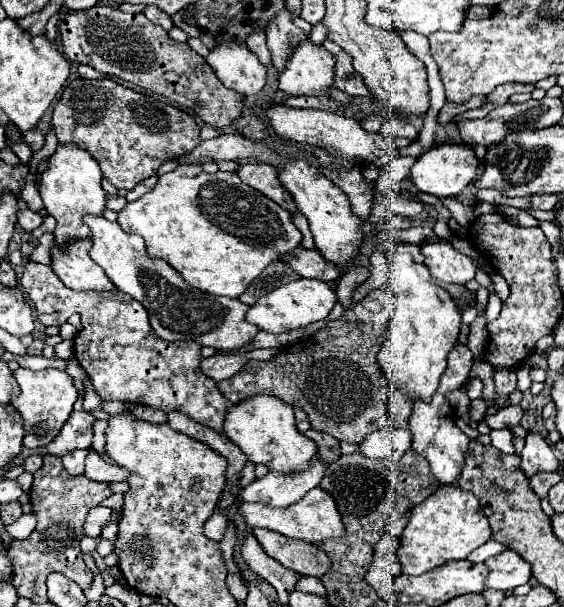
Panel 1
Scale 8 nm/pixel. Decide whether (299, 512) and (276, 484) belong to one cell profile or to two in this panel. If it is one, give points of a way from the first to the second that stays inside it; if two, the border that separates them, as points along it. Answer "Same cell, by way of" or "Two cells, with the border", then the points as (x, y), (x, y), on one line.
Two cells, with the border (238, 501), (263, 503), (270, 507), (288, 507), (288, 505), (297, 503), (302, 499), (310, 489), (319, 486)

